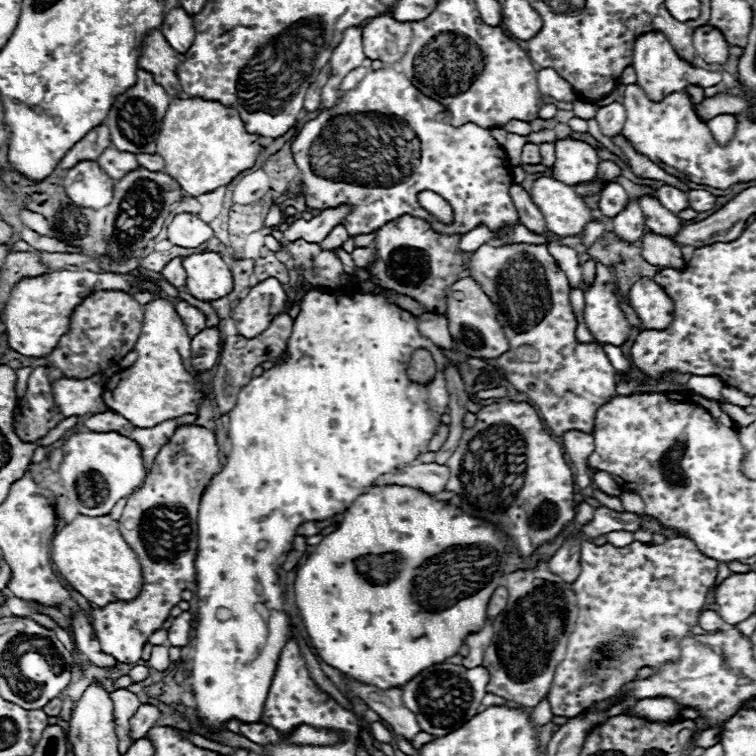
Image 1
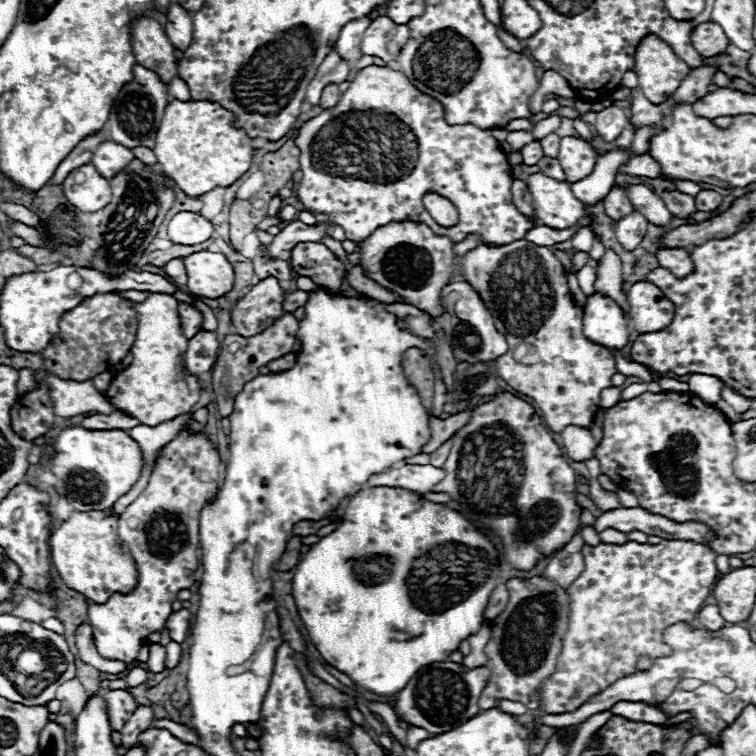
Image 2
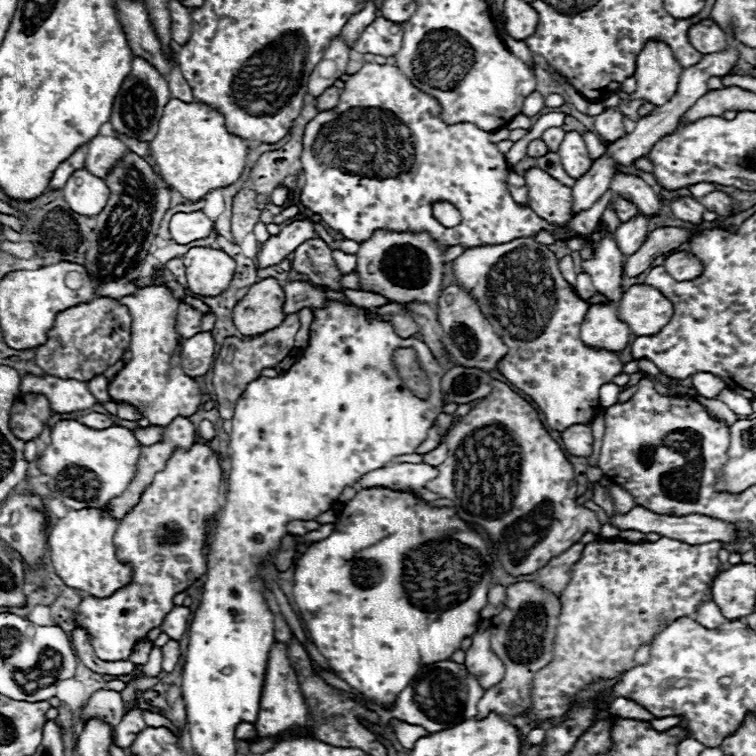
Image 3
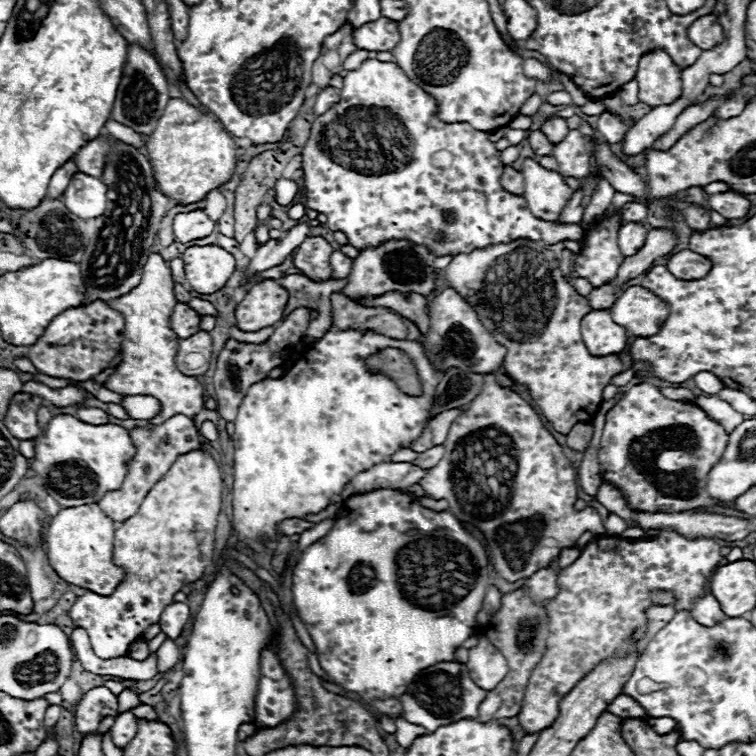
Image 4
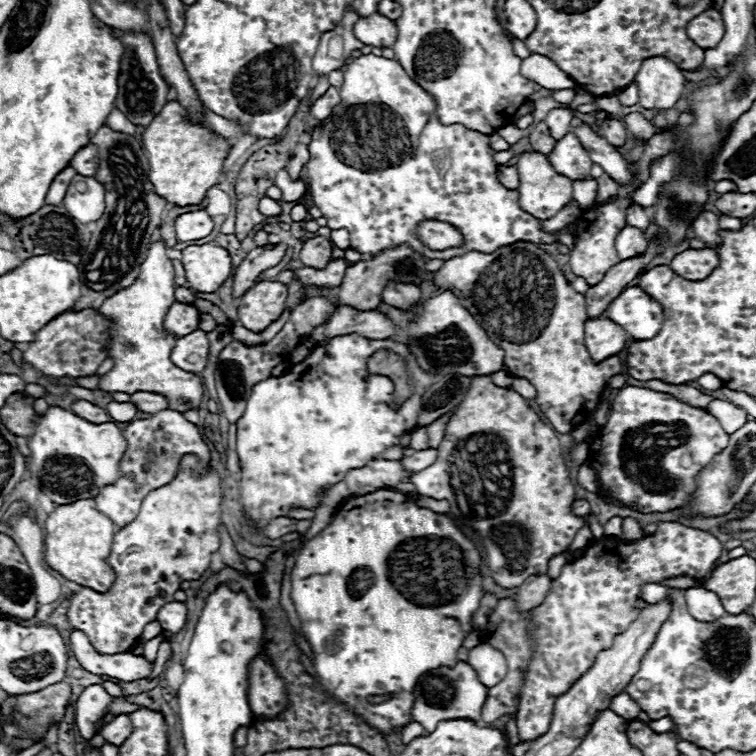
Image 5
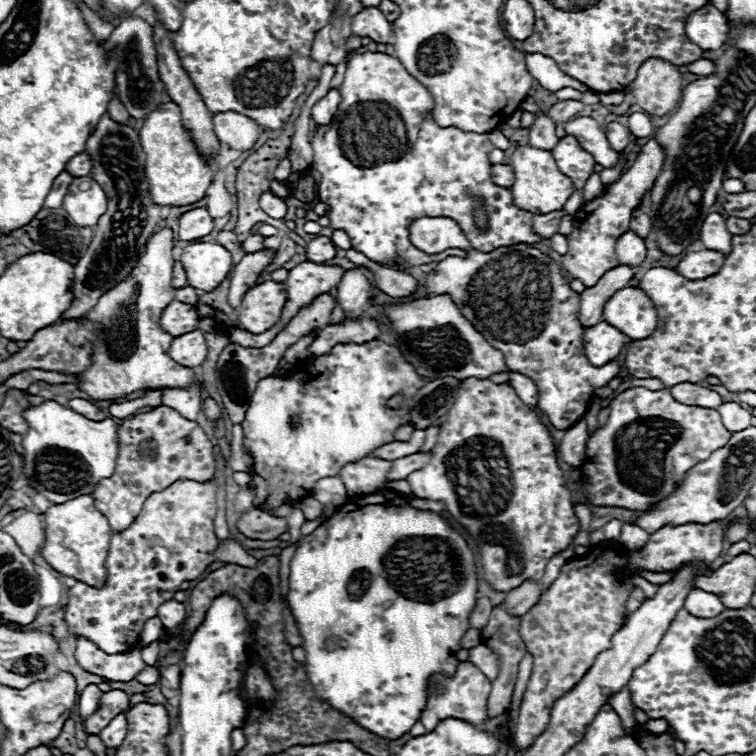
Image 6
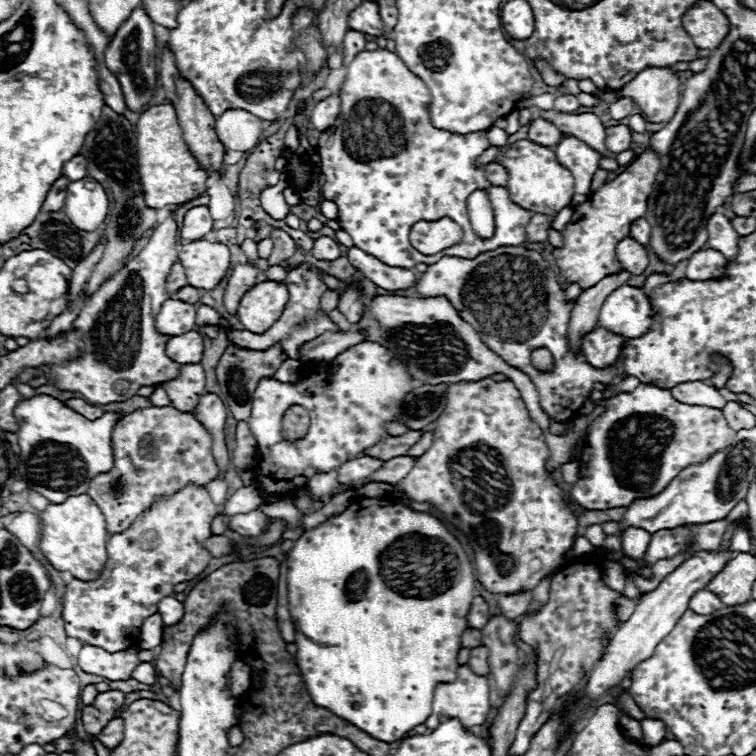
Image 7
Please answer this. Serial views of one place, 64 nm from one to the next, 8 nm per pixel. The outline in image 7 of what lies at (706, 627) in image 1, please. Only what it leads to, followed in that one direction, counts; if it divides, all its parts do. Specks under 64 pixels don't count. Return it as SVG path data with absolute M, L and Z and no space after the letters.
M698 590L692 598L690 598L690 604L688 604L690 610L694 610L696 614L702 614L702 616L708 616L708 614L714 614L716 610L724 608L722 600L710 592L710 590Z

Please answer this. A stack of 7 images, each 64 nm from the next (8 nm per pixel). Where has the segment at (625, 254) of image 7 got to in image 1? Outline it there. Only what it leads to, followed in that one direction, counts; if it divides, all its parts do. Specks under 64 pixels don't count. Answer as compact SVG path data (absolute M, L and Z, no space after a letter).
M628 198L626 208L612 218L612 224L614 224L614 234L626 240L628 244L634 244L636 240L640 240L646 226L644 226L644 214L640 210L638 198Z

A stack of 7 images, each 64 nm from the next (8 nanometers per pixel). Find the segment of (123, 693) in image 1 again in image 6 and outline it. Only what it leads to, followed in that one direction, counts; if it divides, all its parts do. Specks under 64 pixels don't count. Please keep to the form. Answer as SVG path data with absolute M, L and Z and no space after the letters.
M88 684L88 686L82 690L82 694L80 694L80 698L78 698L78 714L80 714L82 722L84 722L86 718L90 718L90 716L98 710L102 694L104 694L104 692L102 692L96 684Z

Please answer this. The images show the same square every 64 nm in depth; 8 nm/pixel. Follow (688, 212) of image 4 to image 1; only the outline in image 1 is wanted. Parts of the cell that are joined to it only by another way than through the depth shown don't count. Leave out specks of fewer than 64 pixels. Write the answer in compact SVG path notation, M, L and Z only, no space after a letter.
M662 186L654 192L654 198L664 206L668 208L670 212L680 212L684 208L688 208L688 198L686 198L686 192L684 190L678 190L674 186Z

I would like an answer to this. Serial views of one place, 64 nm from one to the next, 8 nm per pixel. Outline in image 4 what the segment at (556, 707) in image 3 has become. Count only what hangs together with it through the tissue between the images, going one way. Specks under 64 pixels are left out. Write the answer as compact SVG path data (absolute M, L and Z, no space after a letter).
M660 532L660 536L650 540L626 540L620 536L600 536L582 548L580 558L562 570L560 592L552 598L546 608L550 614L550 634L544 660L532 670L528 680L522 710L518 714L520 726L530 732L542 732L558 718L558 708L562 698L588 676L602 660L614 656L624 640L640 640L646 634L646 610L654 606L652 592L664 590L674 594L674 610L692 610L694 600L708 590L710 578L720 564L720 544L708 538L686 540L676 532Z

